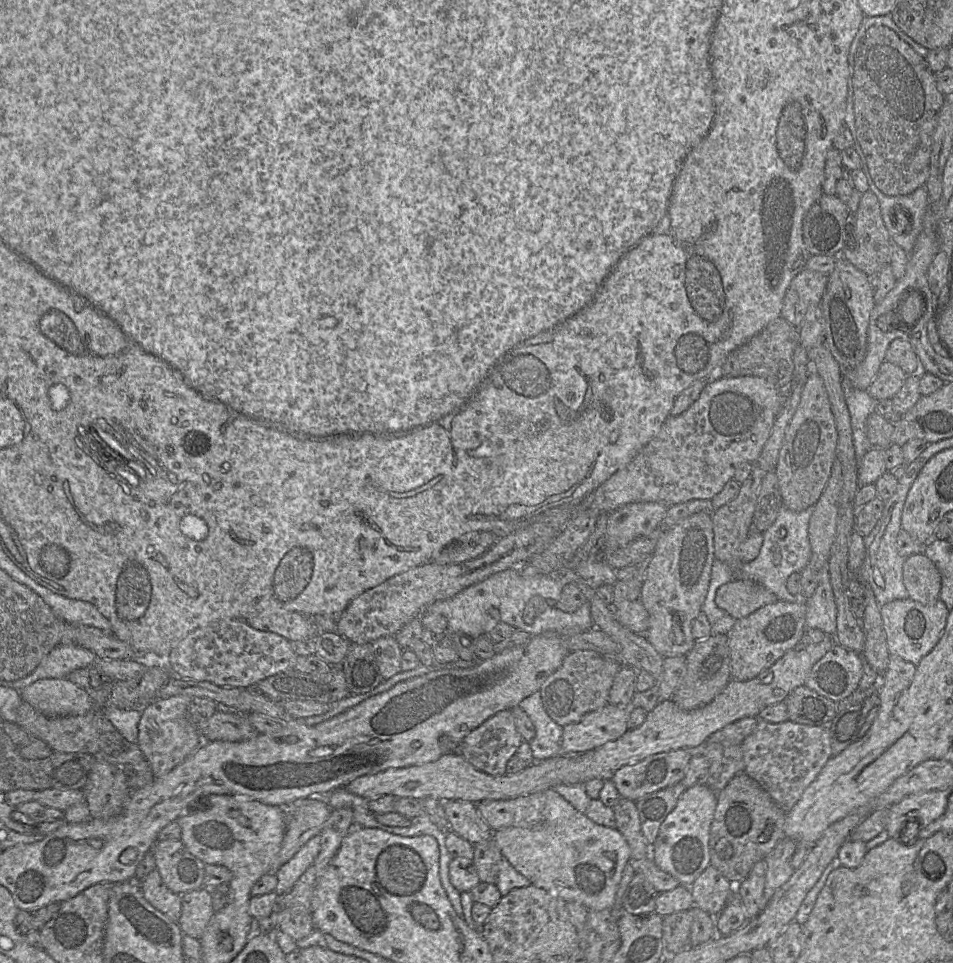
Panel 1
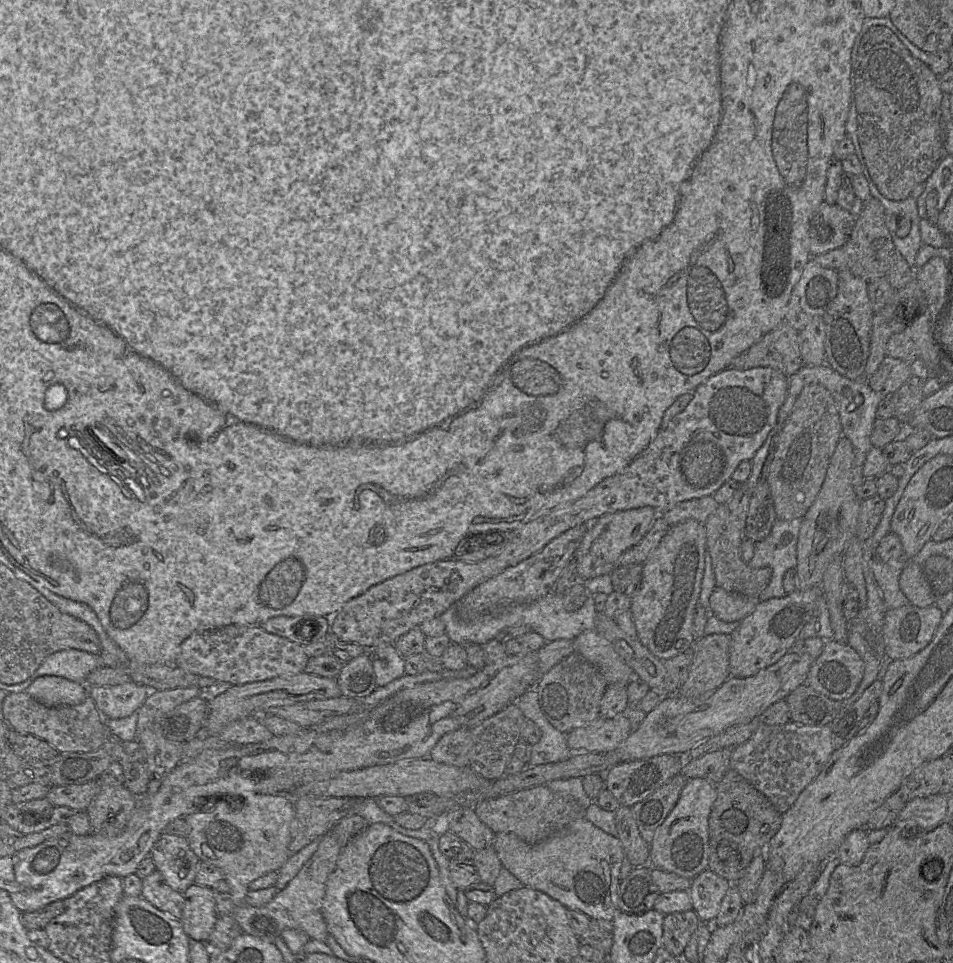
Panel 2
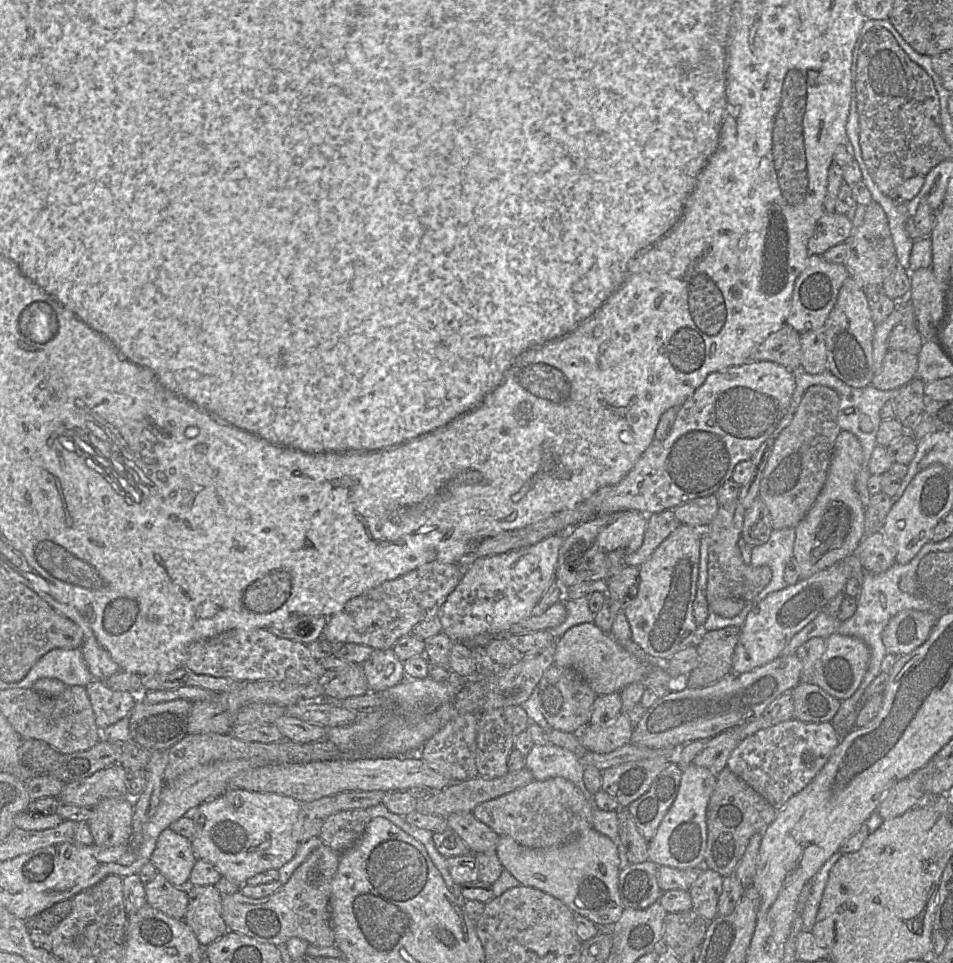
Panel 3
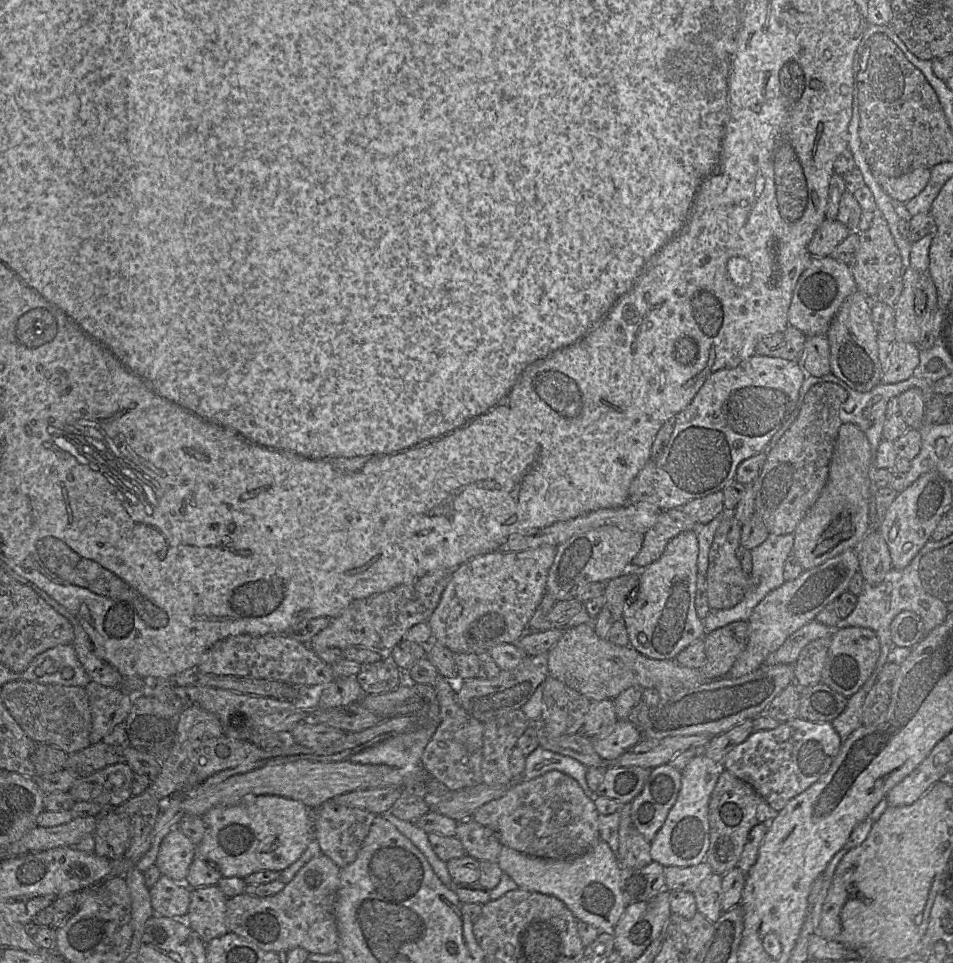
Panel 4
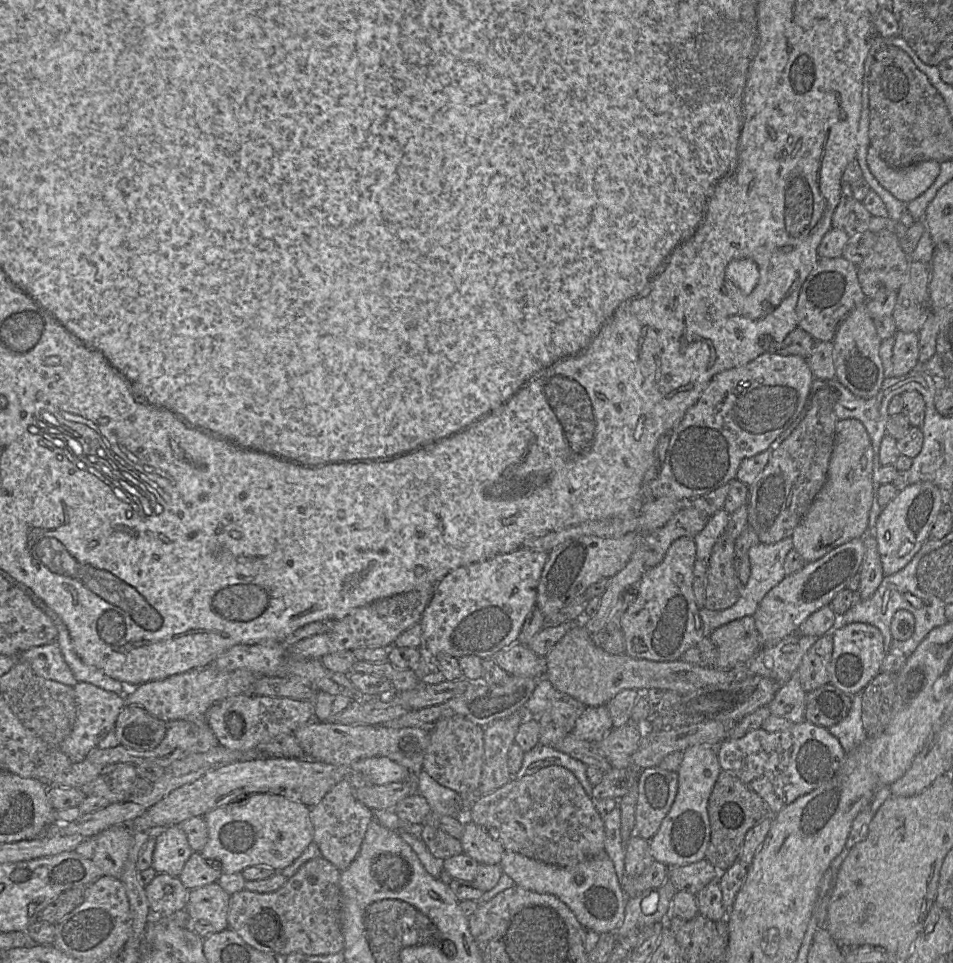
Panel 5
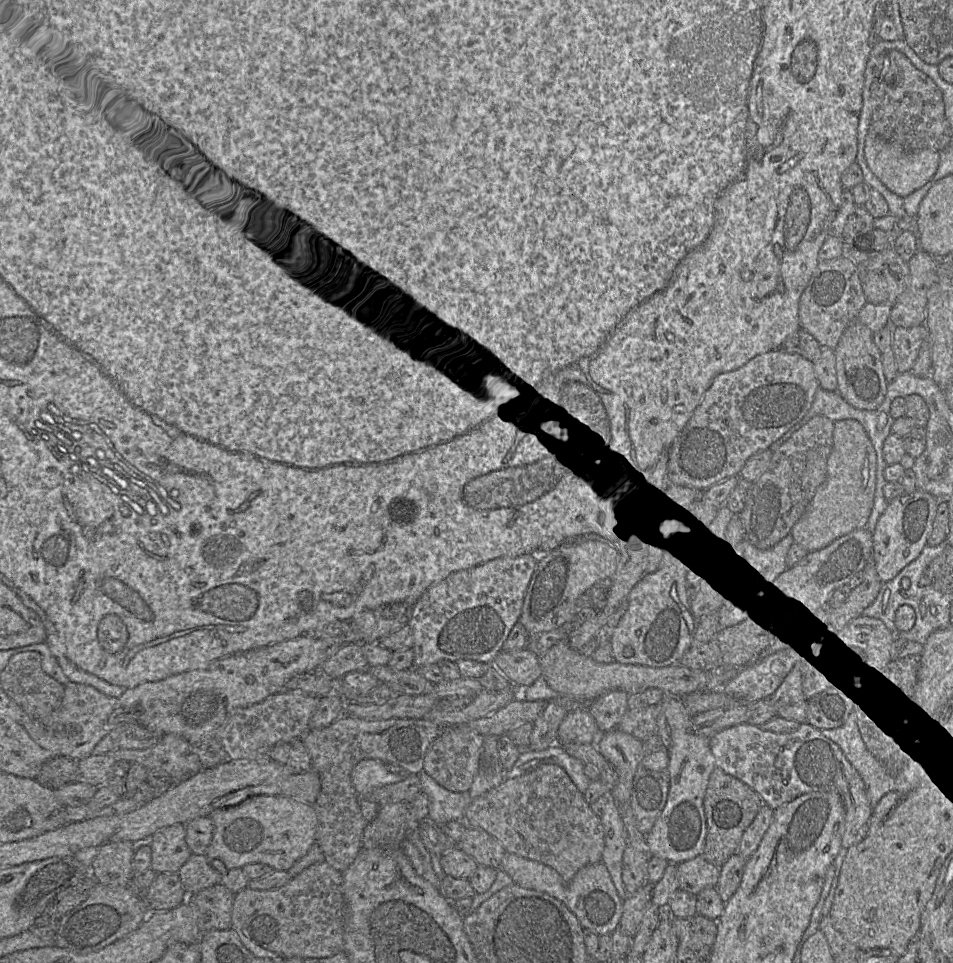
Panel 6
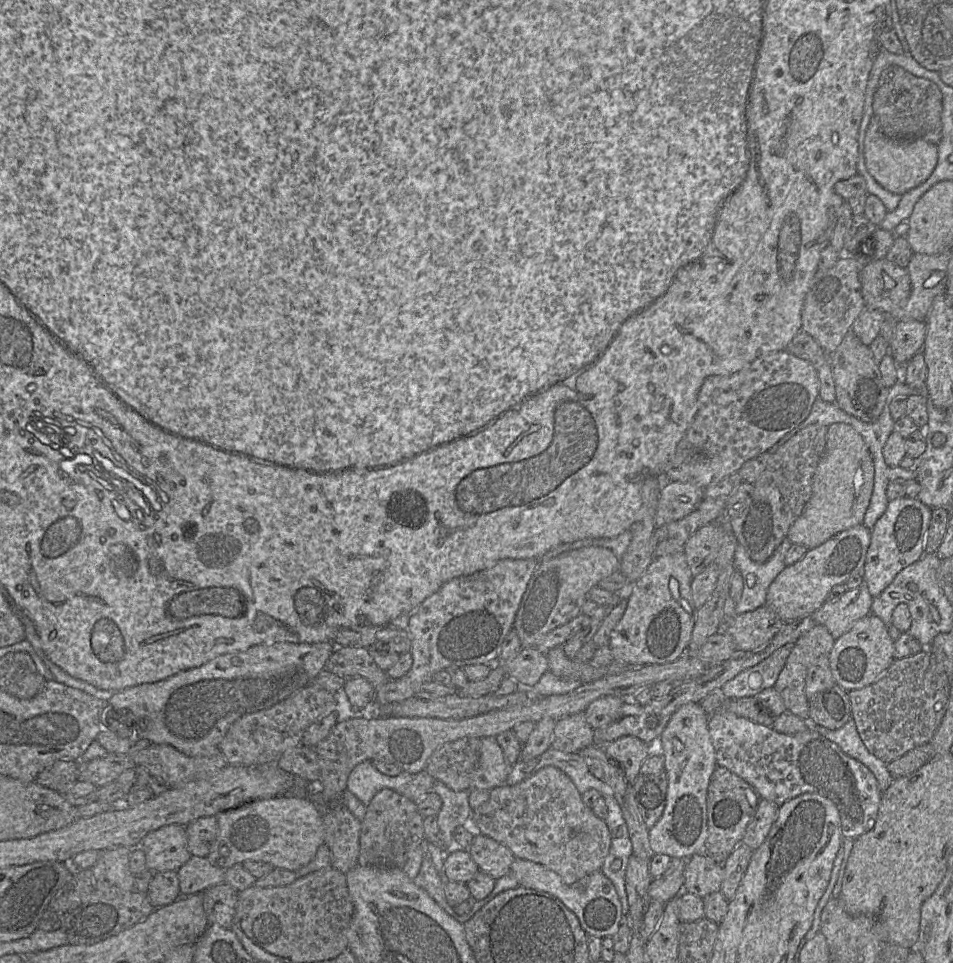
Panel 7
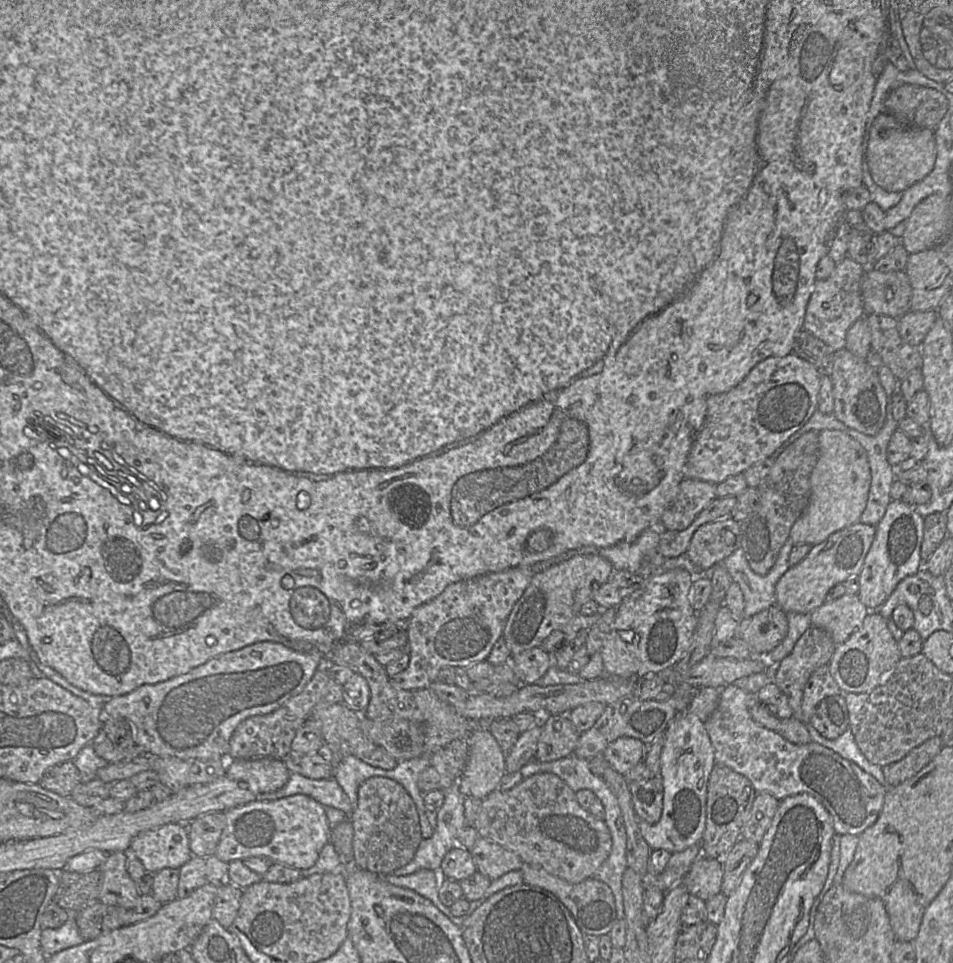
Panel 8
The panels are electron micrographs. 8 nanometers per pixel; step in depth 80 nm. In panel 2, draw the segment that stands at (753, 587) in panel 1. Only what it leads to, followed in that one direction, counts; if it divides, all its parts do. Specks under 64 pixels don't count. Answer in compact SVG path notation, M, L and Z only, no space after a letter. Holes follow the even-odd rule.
M715 587L709 597L710 609L713 614L725 622L744 619L759 602L758 598L726 591L720 587Z

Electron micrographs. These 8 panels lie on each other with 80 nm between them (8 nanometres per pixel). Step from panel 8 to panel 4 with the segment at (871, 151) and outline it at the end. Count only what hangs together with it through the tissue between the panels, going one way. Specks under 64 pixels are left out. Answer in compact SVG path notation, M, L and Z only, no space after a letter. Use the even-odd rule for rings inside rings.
M917 168L899 177L886 177L877 173L873 175L892 200L907 203L926 187L930 179L930 169Z

